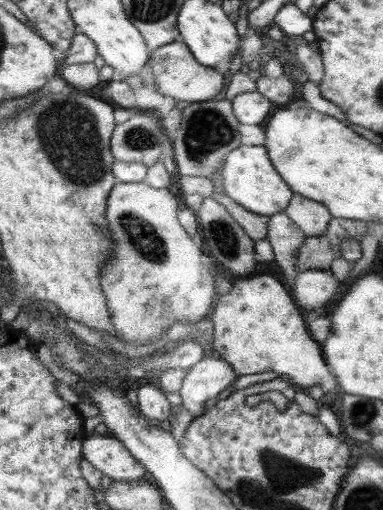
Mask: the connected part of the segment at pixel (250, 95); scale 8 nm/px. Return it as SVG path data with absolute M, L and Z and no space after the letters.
M257 90L238 94L231 100L234 116L240 123L261 125L266 122L274 104Z

